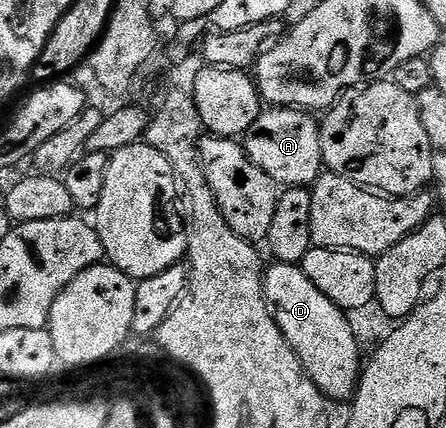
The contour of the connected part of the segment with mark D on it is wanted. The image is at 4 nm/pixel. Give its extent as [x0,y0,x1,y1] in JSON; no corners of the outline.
[264,264,362,402]

